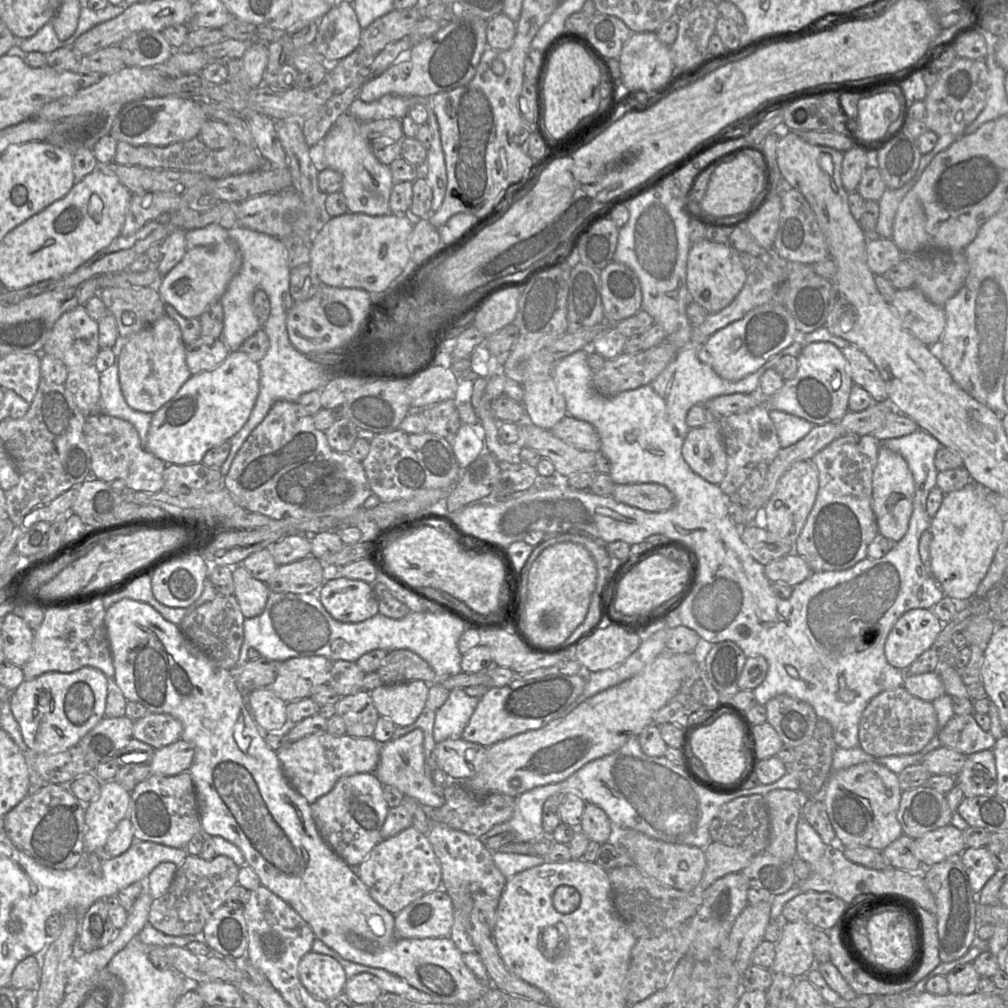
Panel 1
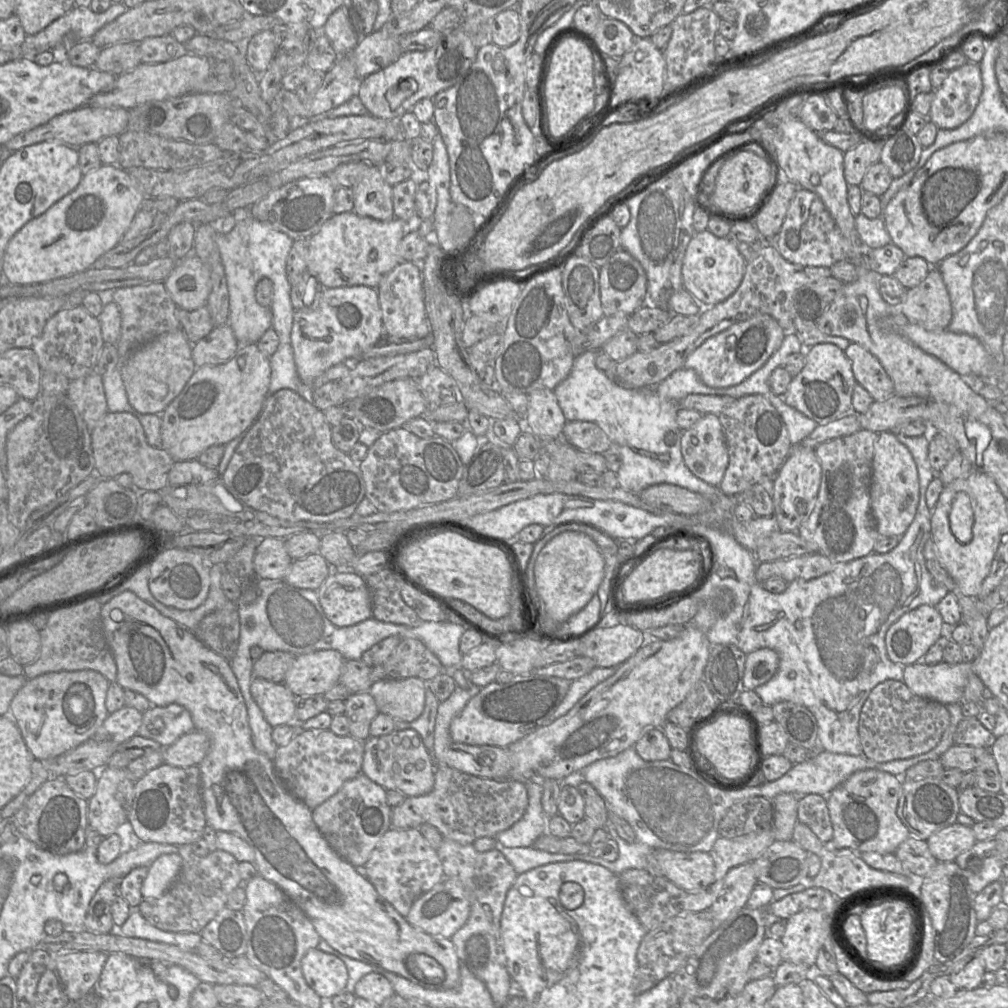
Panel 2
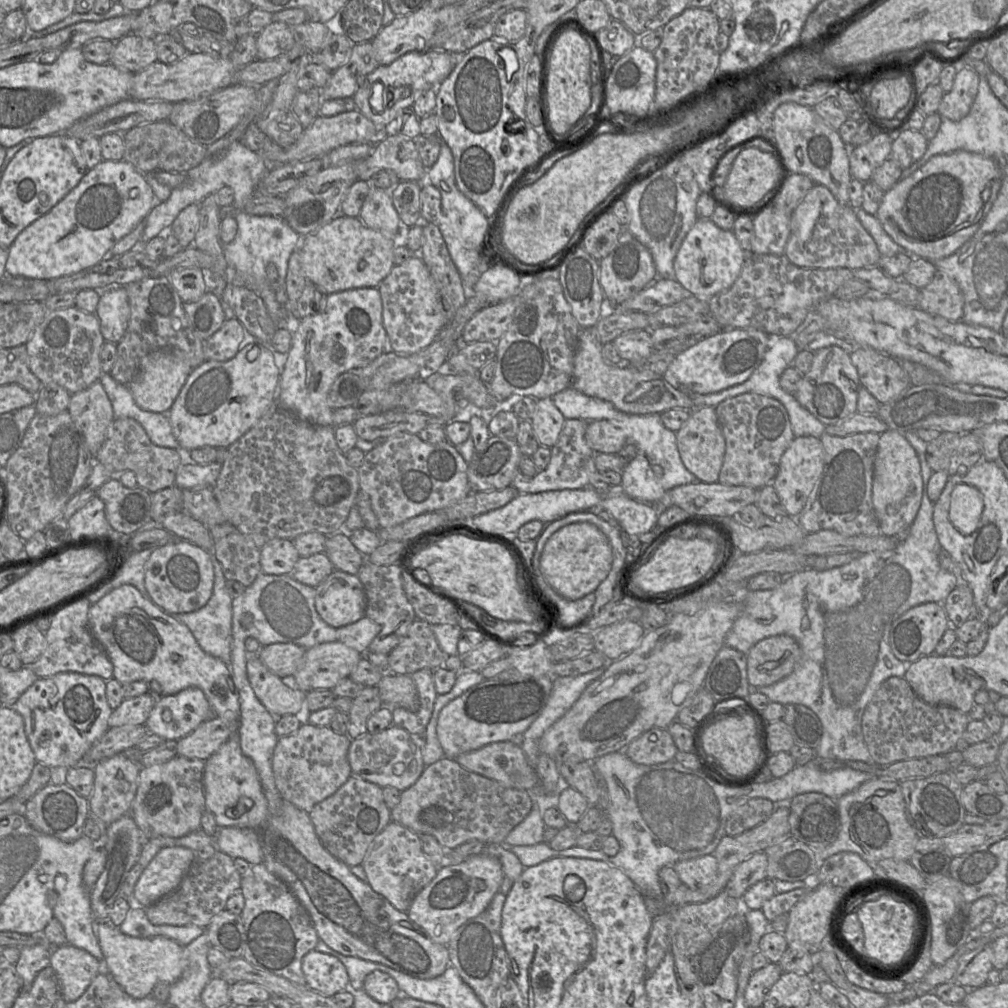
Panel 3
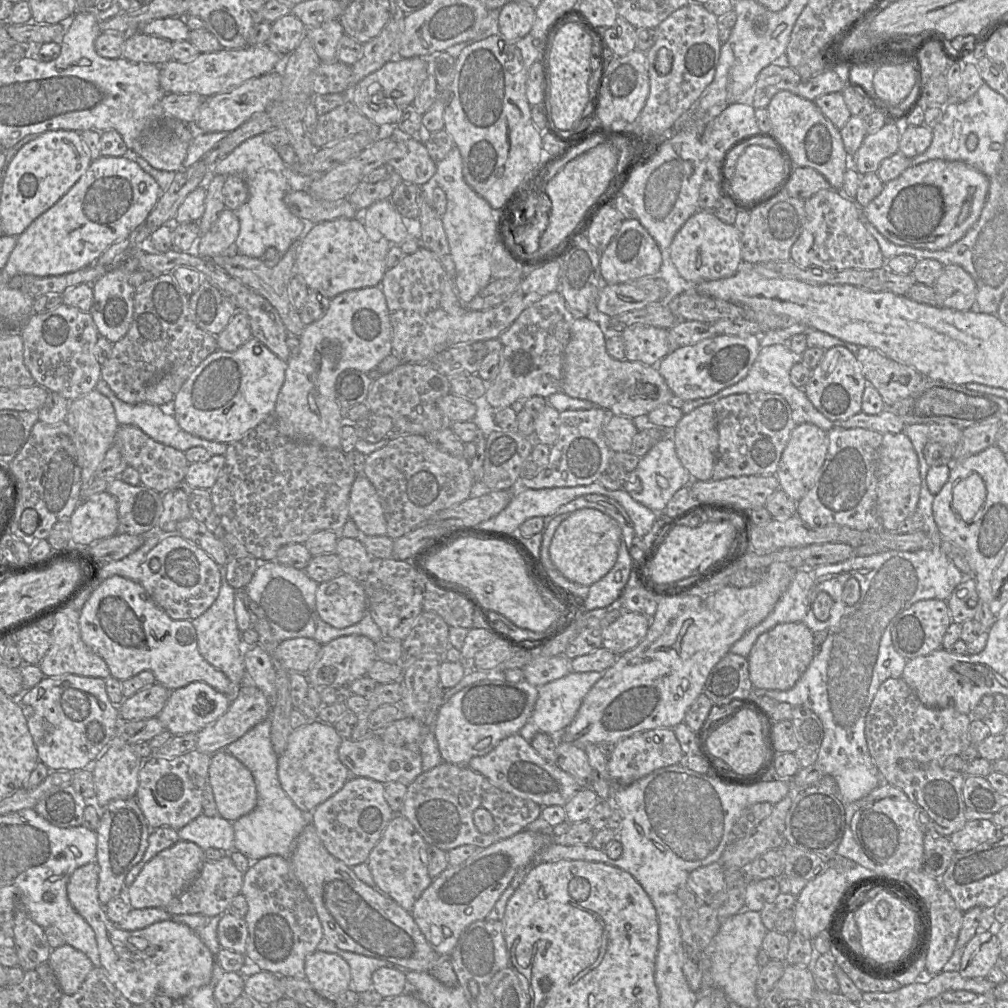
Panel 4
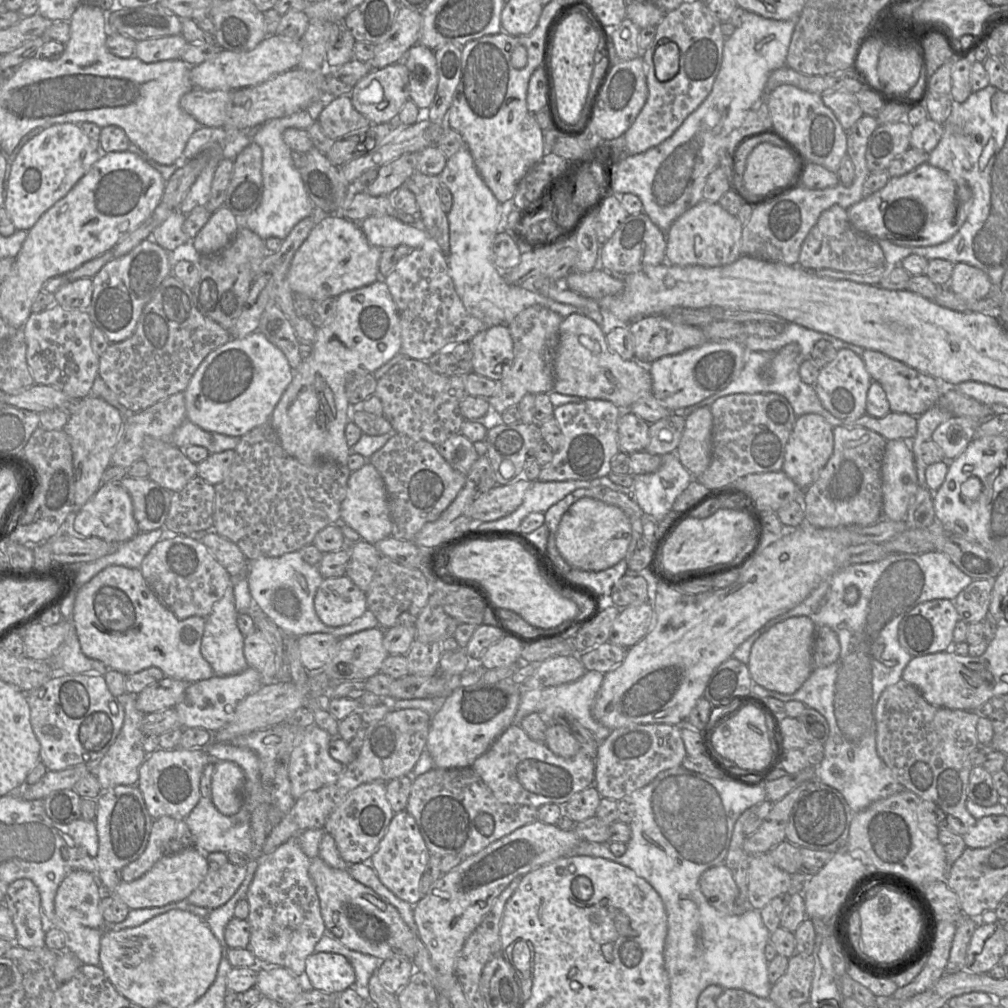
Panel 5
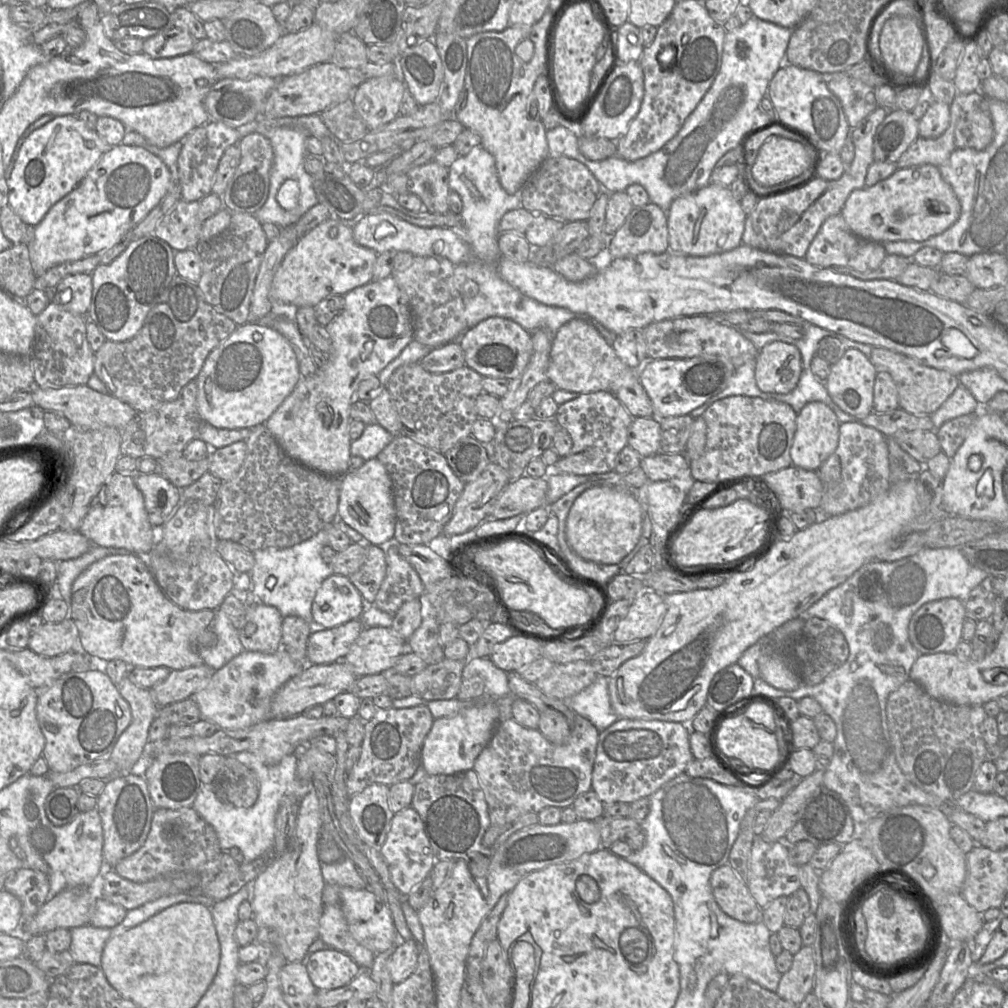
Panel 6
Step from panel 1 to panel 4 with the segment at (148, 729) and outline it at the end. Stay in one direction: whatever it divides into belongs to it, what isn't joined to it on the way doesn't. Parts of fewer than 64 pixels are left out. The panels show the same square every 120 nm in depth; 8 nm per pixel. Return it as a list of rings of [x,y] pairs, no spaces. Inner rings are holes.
[[[192,682],[182,688],[172,690],[157,718],[173,736],[198,733],[214,723],[229,708],[231,700],[204,682]]]

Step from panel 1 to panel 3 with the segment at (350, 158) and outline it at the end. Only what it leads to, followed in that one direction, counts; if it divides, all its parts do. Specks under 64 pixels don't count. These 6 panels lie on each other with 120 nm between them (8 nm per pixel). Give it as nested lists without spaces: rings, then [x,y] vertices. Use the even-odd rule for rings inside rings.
[[[371,186],[358,218],[368,228],[384,235],[399,237],[400,218],[394,208],[390,190]]]

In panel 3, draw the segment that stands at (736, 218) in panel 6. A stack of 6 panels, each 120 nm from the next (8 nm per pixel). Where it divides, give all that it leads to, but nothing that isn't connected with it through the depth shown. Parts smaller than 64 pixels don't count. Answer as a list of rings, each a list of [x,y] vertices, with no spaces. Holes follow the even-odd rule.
[[[698,218],[674,258],[674,278],[692,295],[709,299],[735,282],[746,255],[732,230],[719,228],[710,218]]]

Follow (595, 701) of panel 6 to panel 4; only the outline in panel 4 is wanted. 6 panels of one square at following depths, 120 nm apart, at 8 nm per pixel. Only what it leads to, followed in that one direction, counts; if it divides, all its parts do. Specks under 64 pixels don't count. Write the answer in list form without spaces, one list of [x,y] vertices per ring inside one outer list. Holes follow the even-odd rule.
[[[573,672],[539,687],[534,710],[519,734],[528,742],[539,732],[557,736],[574,719],[584,697],[604,672]]]

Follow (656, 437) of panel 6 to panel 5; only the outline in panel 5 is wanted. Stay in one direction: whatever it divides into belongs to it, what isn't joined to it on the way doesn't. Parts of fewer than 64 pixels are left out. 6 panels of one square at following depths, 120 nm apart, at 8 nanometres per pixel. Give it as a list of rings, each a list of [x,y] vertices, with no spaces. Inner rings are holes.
[[[628,410],[618,419],[618,445],[620,452],[628,455],[645,451],[649,444],[649,425]]]

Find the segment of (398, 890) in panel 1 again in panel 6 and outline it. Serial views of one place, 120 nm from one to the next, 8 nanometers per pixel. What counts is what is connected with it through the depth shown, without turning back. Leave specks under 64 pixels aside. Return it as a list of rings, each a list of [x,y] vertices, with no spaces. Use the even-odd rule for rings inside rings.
[[[412,806],[393,815],[385,842],[379,851],[388,866],[391,881],[404,897],[430,875],[436,861],[420,815]]]

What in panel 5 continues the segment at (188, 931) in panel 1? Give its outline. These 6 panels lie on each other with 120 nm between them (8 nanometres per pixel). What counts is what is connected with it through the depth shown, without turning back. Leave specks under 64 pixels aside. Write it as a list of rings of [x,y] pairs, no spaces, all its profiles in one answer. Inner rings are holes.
[[[231,862],[216,870],[209,869],[204,880],[186,900],[208,910],[218,908],[234,895],[245,876],[246,866]]]

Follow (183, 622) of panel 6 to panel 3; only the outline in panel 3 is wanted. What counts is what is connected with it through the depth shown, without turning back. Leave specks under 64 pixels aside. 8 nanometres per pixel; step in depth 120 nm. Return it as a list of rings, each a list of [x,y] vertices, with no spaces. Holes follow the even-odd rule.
[[[124,584],[92,604],[88,623],[92,635],[113,664],[113,678],[121,684],[144,681],[150,687],[151,682],[158,682],[161,696],[197,687],[204,692],[212,717],[239,722],[240,698],[230,667],[207,654],[186,625],[145,598],[133,585]]]

